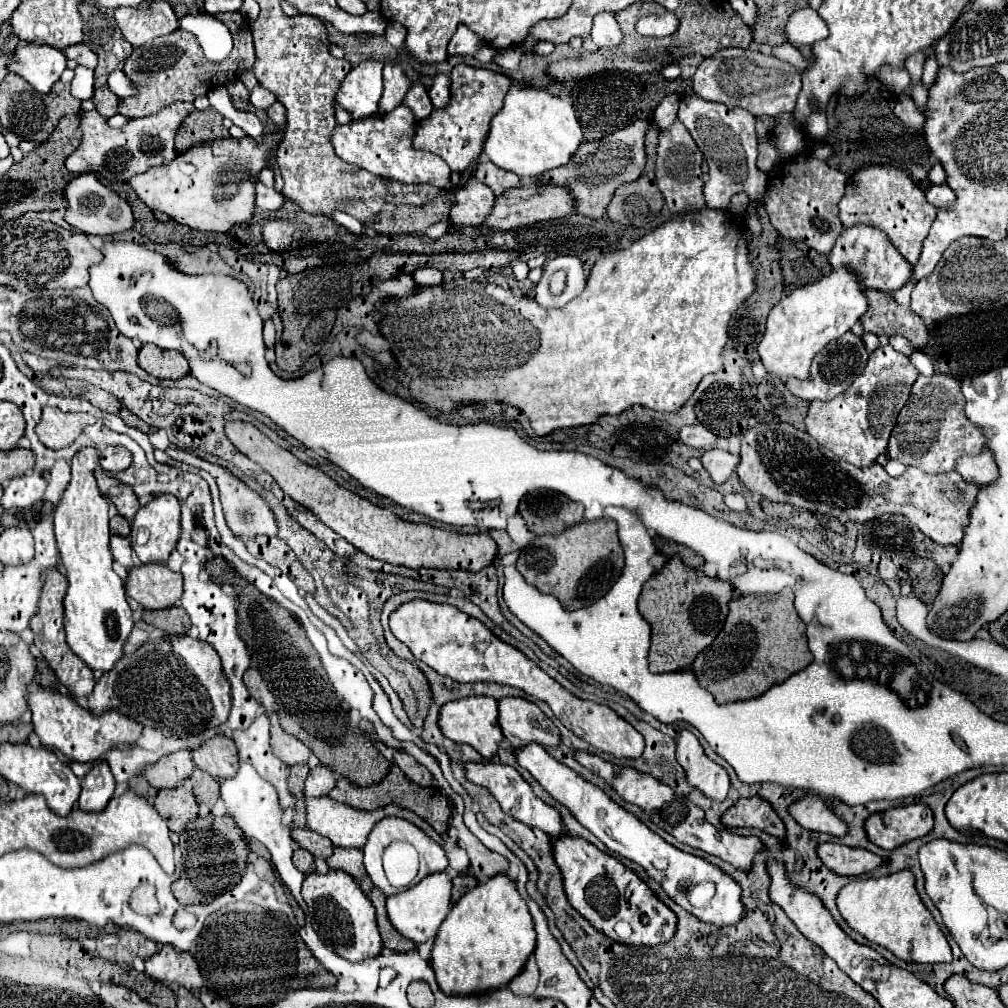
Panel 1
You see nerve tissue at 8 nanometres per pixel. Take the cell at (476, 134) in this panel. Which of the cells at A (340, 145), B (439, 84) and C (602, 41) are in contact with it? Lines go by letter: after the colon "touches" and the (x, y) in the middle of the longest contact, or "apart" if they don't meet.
A: touches (428, 151)
B: touches (450, 95)
C: apart

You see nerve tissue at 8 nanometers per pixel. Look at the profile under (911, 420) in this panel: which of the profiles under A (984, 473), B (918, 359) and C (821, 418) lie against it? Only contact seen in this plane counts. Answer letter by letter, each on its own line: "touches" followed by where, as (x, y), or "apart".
A: touches (967, 455)
B: touches (927, 375)
C: touches (900, 411)

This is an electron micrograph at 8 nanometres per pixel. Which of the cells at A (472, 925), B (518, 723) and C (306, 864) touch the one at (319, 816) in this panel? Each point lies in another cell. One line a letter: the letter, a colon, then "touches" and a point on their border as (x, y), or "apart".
A: apart
B: apart
C: apart

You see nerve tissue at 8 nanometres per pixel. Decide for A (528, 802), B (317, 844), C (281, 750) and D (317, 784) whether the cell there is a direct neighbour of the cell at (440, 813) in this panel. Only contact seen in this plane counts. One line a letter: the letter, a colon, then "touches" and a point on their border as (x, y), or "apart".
A: apart
B: apart
C: apart
D: touches (332, 788)

